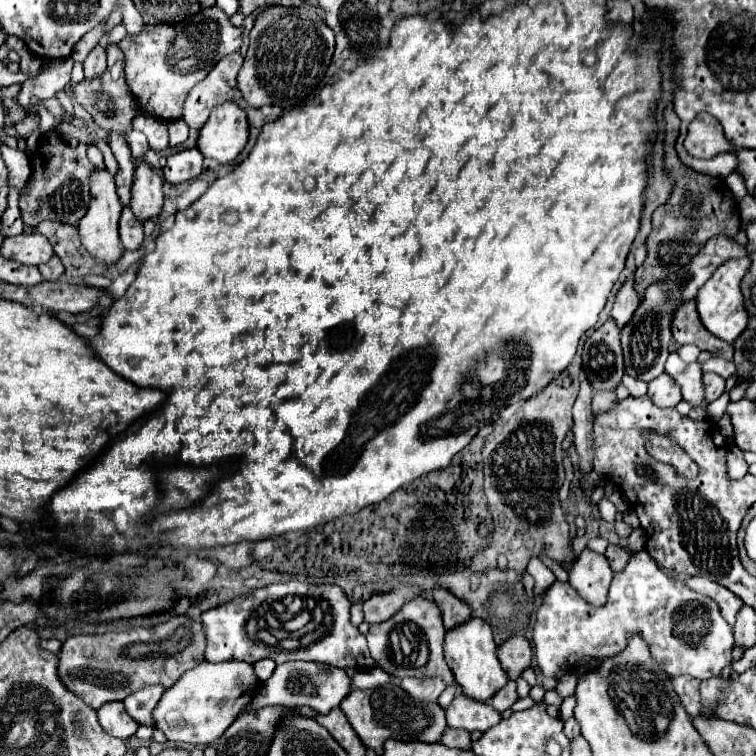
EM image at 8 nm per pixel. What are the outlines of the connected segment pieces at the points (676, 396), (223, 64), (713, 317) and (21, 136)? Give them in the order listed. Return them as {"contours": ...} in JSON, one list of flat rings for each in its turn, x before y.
{"contours":[[[662,374,648,382,648,398,660,408,670,408,682,400,682,394,678,384,674,384,674,380,668,374]],[[238,52,222,58,214,66,214,70,190,90,190,94,184,100,182,114,190,128,200,130,208,120,212,108,230,100,230,94,236,86,236,76,242,68,242,60,244,58]],[[736,258,736,260,726,260,720,268,716,268,716,272,706,280,706,284,698,290,696,296,696,310,700,316,700,322,704,324,704,328,718,336,720,340,726,342,734,342,740,332,746,328,748,322,748,312,744,308,744,298,740,292,740,280,746,274,746,270,750,268,750,258]],[[26,114,26,118,14,126,16,132,18,132,18,140,26,140,26,138,38,128,38,122,40,122,38,116,34,116,34,114]]]}

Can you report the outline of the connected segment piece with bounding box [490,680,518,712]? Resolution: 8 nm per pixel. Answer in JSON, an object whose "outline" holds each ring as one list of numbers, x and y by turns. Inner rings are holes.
{"outline":[[508,682,504,688,500,688,492,698,490,698,490,704,498,710,498,712,504,712,508,710,514,702,516,702,516,682]]}

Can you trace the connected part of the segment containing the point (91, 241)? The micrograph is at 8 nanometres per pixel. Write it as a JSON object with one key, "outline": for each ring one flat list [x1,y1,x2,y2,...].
{"outline":[[94,168,90,174,88,186,90,186,90,204,88,204,88,212,78,222,80,240,94,258,110,264,110,262,116,262,122,254,122,244,118,238,118,220,120,220,120,212,122,212,122,202,116,194,114,176,110,174,108,168]]}

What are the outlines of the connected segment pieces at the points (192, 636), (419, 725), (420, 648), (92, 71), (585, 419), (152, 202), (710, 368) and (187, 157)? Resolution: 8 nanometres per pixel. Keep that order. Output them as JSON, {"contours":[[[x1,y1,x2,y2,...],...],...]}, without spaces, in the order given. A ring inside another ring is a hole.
{"contours":[[[188,614,170,616,152,628,130,628,126,632,82,634,62,644,58,672,70,692,78,694,88,706,98,710,106,702,122,702,144,686,160,684,170,688,184,672,204,660,206,636,198,620]],[[394,682,376,686,376,688,356,688,352,690,340,704,342,712,348,716,348,722,356,730,356,734,362,738,362,742,372,748,376,754,382,754,382,746,388,738,396,740,418,740,418,742,438,742,440,736,446,730,446,718,444,710,436,702,416,702,402,692,402,688,396,688,396,706,394,706]],[[420,596,418,600,412,600,402,606,398,614,394,614,390,620,374,624,368,630,368,648,370,656,380,664,380,668,394,678,442,678,446,686,456,684,452,670,448,668,444,656,442,656,442,636,444,636,444,624,442,624,442,612,438,604,434,604,432,598],[420,658,428,658,424,666,420,666]],[[98,44,84,60,84,76,92,78,96,74,102,74,104,70,106,70,106,50]],[[584,378,580,382,580,394,574,402,574,446,580,456,580,472,590,472,590,432,592,432,592,386]],[[138,162,136,172,134,172,130,208,134,214,140,216,140,220,156,218,160,214,162,202,164,202,162,186,164,182,158,170,148,162]],[[712,356,710,360,702,362,702,372,716,372,722,378,728,378,728,376,732,376,736,372,736,368,734,368,734,362,728,362,728,360,720,358,720,356]],[[196,148,188,150,178,150,168,156,168,164,164,166,164,178,170,184,182,184,186,180,192,180,200,176,202,172,202,162,204,156]]]}

